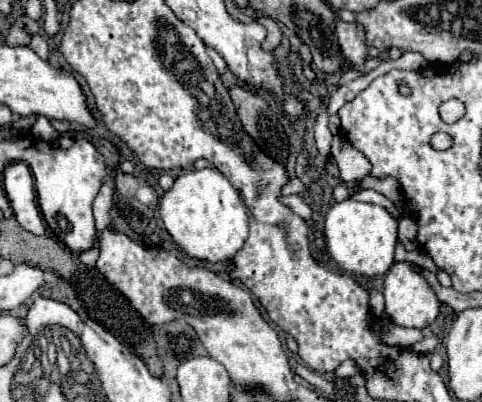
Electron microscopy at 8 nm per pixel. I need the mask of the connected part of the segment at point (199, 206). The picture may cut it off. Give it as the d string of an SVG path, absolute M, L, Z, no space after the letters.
M216 168L190 170L174 180L174 186L160 200L160 216L174 242L192 258L206 262L230 260L246 242L246 206L228 178Z

